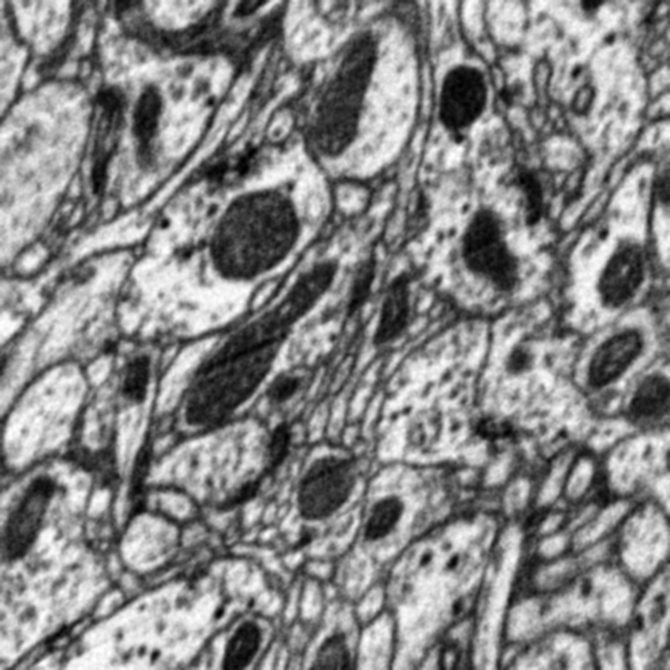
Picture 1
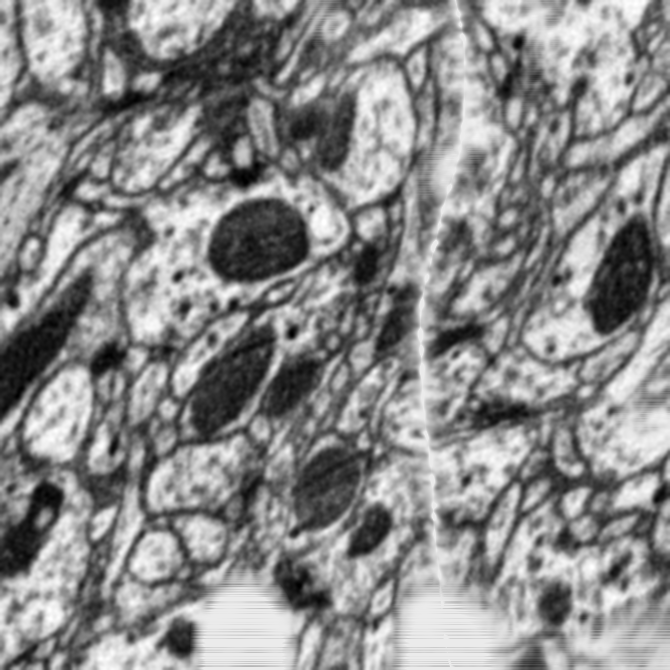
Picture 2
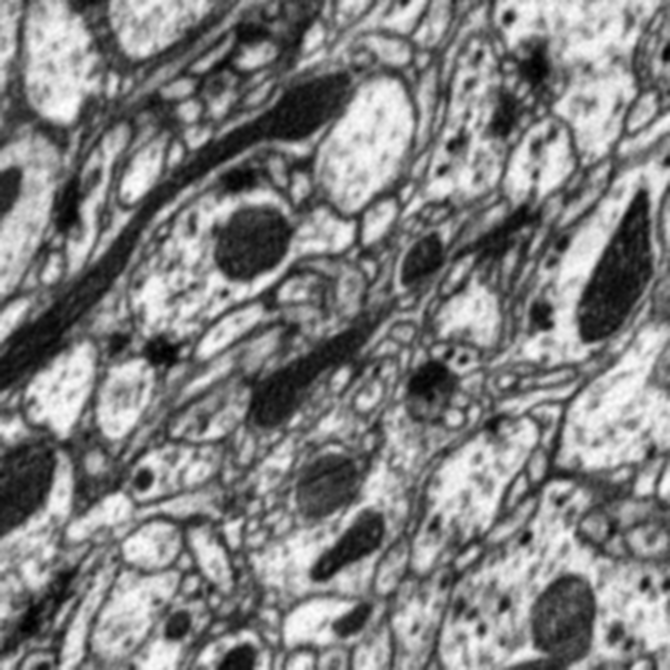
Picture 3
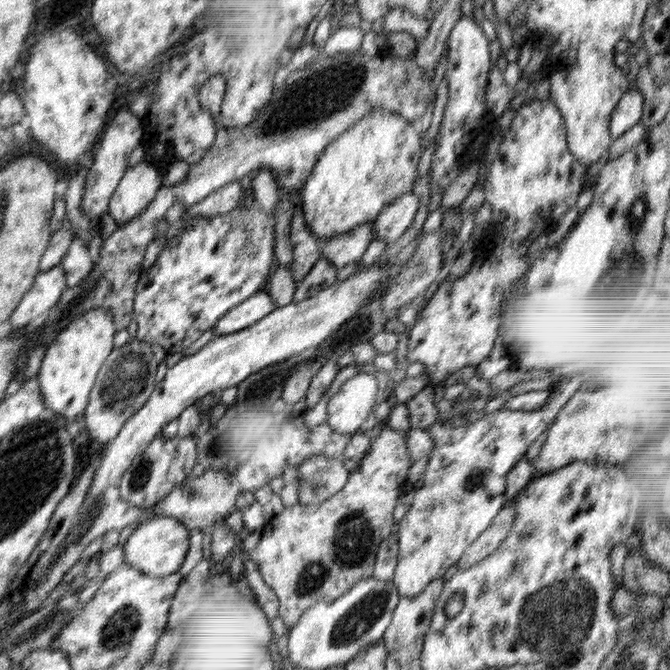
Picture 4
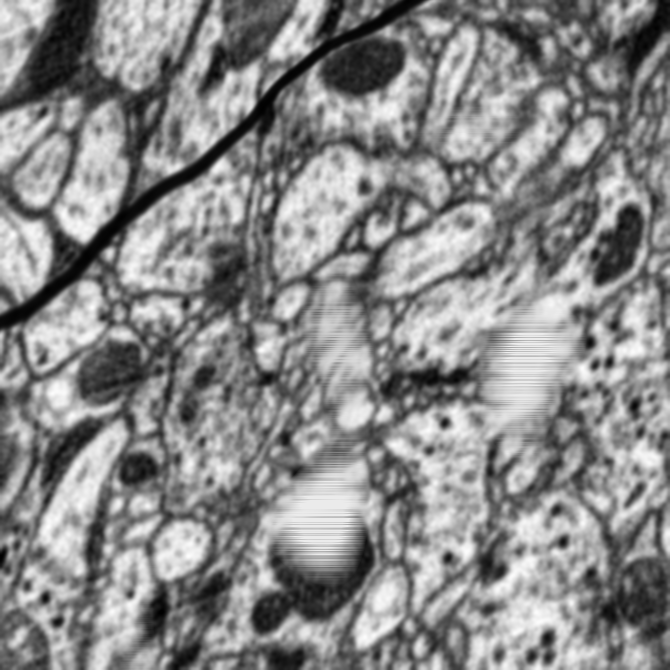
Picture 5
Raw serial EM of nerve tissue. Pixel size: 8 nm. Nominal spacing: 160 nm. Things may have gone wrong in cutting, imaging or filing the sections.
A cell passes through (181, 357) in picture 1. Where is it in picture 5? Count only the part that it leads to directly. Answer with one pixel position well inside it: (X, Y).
(289, 301)

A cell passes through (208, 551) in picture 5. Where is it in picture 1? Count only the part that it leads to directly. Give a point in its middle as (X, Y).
(152, 539)

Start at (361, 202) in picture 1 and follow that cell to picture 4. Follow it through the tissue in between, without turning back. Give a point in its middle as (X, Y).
(393, 221)

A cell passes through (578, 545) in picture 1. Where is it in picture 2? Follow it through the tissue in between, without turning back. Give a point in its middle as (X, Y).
(641, 493)

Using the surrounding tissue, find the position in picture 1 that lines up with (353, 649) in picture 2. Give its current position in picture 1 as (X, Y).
(346, 644)

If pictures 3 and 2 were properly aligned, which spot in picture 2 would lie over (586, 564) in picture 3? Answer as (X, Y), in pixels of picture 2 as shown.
(577, 553)

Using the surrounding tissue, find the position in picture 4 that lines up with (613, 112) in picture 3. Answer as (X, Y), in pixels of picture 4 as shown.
(608, 104)

